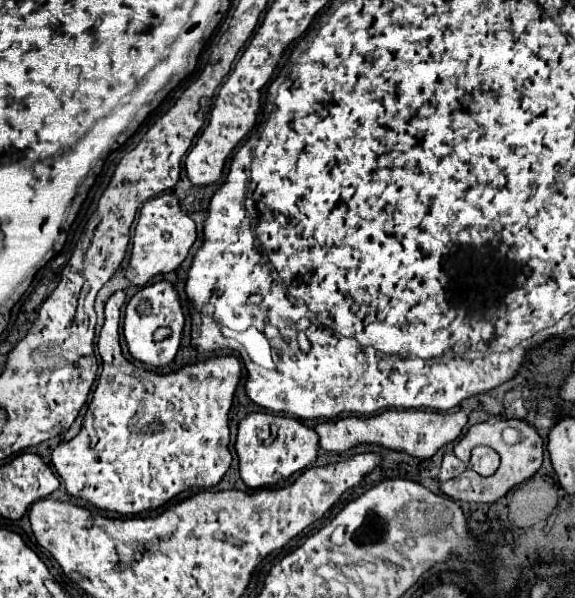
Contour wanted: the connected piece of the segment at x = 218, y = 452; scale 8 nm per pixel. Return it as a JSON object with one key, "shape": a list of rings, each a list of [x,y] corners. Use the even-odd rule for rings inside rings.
{"shape":[[[116,291],[108,303],[106,303],[106,323],[100,331],[100,337],[98,337],[98,353],[100,357],[114,357],[114,361],[126,361],[124,367],[110,367],[110,371],[102,371],[100,375],[100,387],[96,387],[96,393],[90,403],[88,403],[88,411],[84,415],[84,421],[82,421],[82,429],[80,433],[66,441],[66,443],[60,443],[54,451],[52,451],[52,465],[56,469],[56,473],[60,475],[60,479],[64,481],[66,485],[66,491],[74,497],[82,497],[86,499],[88,503],[96,505],[98,509],[102,511],[112,511],[112,513],[120,513],[120,515],[136,515],[136,513],[142,513],[142,511],[148,511],[148,509],[156,509],[160,505],[164,505],[166,501],[170,501],[172,497],[176,497],[178,493],[186,491],[186,489],[210,489],[212,485],[220,483],[220,479],[224,477],[224,473],[228,471],[228,463],[230,463],[230,451],[228,451],[228,441],[230,441],[230,431],[228,431],[228,411],[232,407],[232,397],[234,397],[234,391],[238,387],[238,381],[240,381],[240,361],[238,357],[234,355],[216,355],[216,357],[210,357],[206,361],[196,361],[192,365],[184,365],[180,367],[178,371],[170,371],[170,373],[160,373],[160,371],[140,371],[132,361],[124,359],[122,355],[122,349],[120,349],[120,335],[118,335],[118,321],[120,321],[120,307],[124,305],[126,301],[126,293],[124,291]]]}

